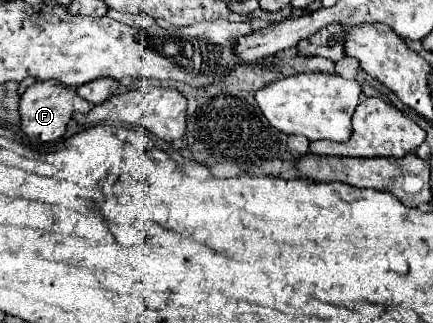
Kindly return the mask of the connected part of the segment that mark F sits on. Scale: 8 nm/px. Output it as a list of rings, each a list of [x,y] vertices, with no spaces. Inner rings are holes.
[[[36,82],[26,88],[26,92],[20,98],[20,128],[26,136],[36,138],[40,142],[54,142],[66,132],[66,124],[70,122],[74,112],[88,114],[90,102],[80,98],[74,88],[58,86],[58,82]]]

